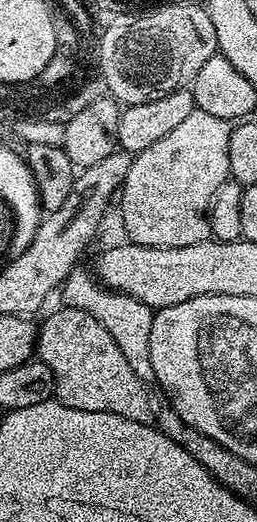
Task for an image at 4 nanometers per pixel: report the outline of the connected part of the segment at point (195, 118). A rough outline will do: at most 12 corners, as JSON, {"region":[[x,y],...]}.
{"region":[[196,108],[133,155],[120,191],[133,245],[211,237],[231,123]]}

